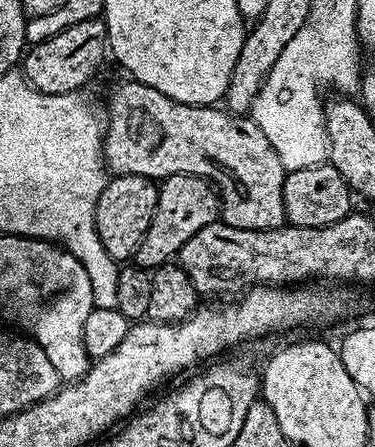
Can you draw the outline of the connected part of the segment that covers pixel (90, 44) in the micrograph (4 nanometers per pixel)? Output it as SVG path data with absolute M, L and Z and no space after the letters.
M95 18L76 22L76 26L68 26L68 30L60 30L60 34L44 42L29 45L20 61L20 71L37 92L68 94L85 89L85 84L97 74L102 59L107 56L106 22Z

